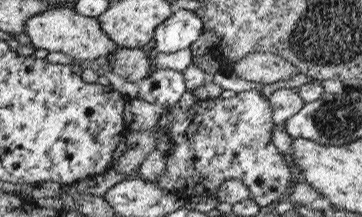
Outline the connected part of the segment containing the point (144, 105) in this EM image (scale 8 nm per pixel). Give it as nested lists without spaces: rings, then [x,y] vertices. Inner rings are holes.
[[[133,98],[125,102],[123,105],[122,120],[125,127],[125,134],[149,129],[156,125],[158,117],[163,112],[168,112],[169,107],[165,105],[157,105],[149,103],[142,99]]]

